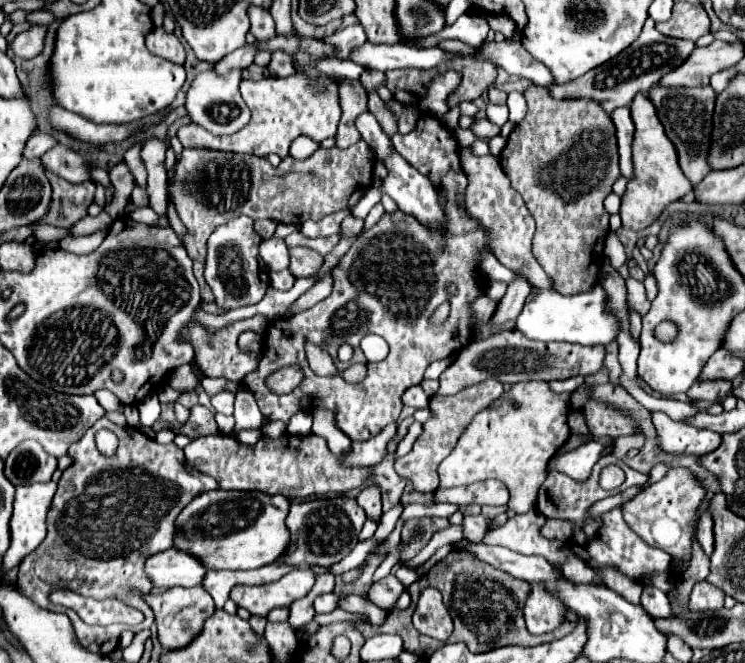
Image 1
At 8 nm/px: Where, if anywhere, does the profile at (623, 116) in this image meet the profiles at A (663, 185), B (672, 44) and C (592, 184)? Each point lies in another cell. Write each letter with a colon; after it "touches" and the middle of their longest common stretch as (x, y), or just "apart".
A: touches (631, 142)
B: touches (618, 106)
C: touches (616, 143)

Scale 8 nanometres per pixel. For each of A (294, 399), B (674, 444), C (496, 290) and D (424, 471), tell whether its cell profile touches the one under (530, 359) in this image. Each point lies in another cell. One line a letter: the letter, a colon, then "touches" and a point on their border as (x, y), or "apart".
A: touches (464, 346)
B: apart
C: apart
D: touches (471, 386)

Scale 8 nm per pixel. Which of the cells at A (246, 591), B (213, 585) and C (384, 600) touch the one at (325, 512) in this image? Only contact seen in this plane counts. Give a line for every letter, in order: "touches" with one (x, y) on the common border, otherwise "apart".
A: touches (302, 566)
B: touches (283, 564)
C: apart

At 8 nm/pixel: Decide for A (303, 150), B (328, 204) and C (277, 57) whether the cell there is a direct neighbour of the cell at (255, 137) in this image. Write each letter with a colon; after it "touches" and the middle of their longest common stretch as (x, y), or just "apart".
A: touches (299, 136)
B: touches (226, 152)
C: touches (283, 76)

